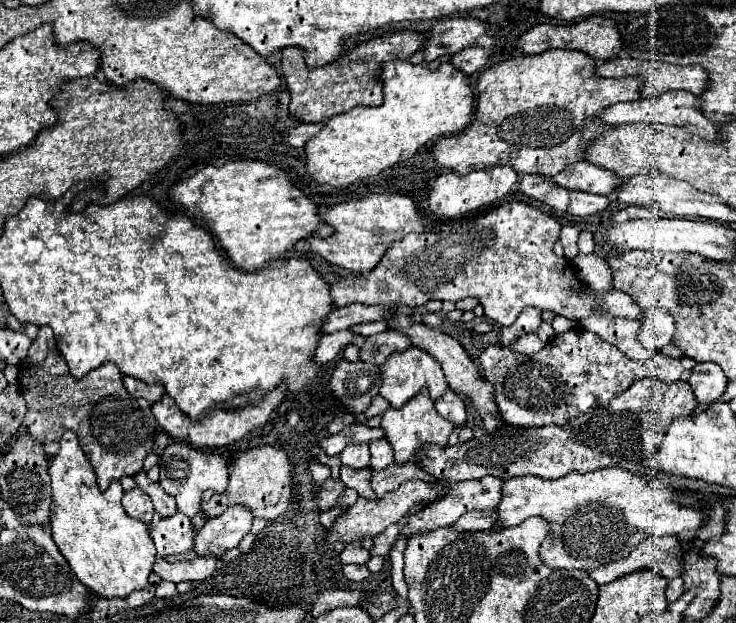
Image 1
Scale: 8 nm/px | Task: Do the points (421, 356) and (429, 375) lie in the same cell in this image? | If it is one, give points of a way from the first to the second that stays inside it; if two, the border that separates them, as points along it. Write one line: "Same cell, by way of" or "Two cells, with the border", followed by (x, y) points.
Same cell, by way of (426, 365)

